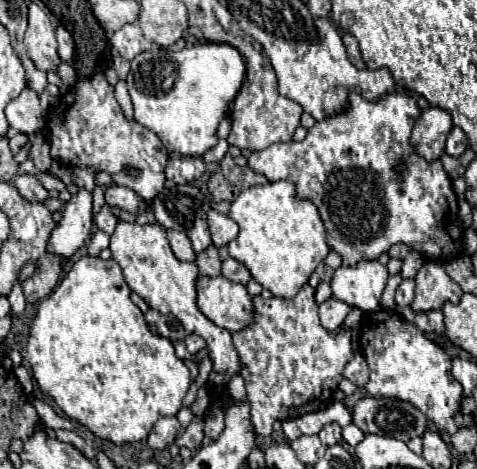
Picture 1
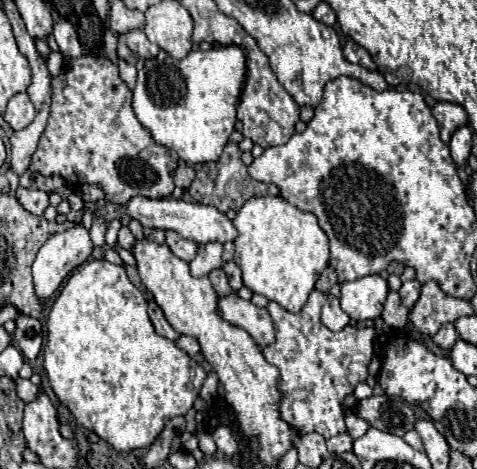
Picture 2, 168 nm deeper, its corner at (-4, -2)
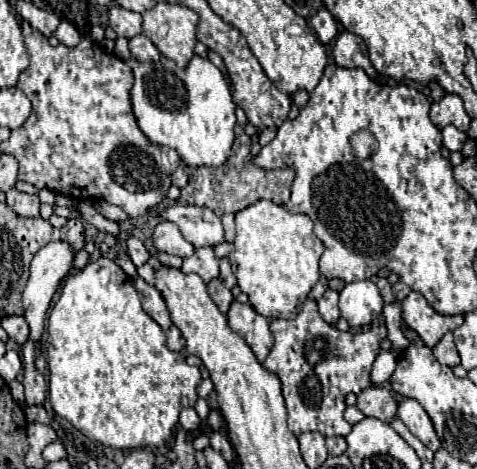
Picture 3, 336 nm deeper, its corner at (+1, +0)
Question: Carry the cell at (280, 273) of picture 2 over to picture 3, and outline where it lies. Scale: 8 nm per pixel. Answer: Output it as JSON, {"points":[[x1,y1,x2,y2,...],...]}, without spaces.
{"points":[[261,199,235,215,235,227,235,251,229,255,229,261,237,277,239,289,249,297,253,309,267,319,295,317,303,307,303,301,307,299,311,287,319,281,319,257,323,253,323,243,313,235,313,221,305,213,289,213,283,205]]}

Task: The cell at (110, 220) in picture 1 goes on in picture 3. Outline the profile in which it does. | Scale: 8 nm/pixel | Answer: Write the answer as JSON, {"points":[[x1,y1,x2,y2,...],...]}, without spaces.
{"points":[[127,237,127,253,129,253,129,257,131,257,131,261,139,267,139,265,143,265,147,259,149,259,149,251,145,249,145,245,143,245,143,241,141,239,137,239,137,237]]}

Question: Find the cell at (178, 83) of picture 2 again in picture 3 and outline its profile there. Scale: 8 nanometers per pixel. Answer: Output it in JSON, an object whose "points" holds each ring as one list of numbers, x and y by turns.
{"points":[[193,55,183,69,167,57,161,57,157,63,129,59,127,65,135,75,131,105,143,135,151,143,175,149,189,167,223,165,235,139,235,103,223,73,209,59,199,55]]}

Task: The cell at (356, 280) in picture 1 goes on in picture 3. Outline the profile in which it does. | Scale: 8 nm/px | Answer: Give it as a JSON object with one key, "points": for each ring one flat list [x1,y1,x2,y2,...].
{"points":[[371,279,347,283,339,293,339,309,341,317,351,327,361,327,371,323,383,309,383,299,379,295,377,285]]}

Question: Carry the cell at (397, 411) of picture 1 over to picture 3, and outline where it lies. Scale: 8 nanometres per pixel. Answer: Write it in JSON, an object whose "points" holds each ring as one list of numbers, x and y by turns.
{"points":[[369,387,357,395,357,409,367,415,375,417,383,423,391,423,397,417,397,401,395,397,381,387]]}

